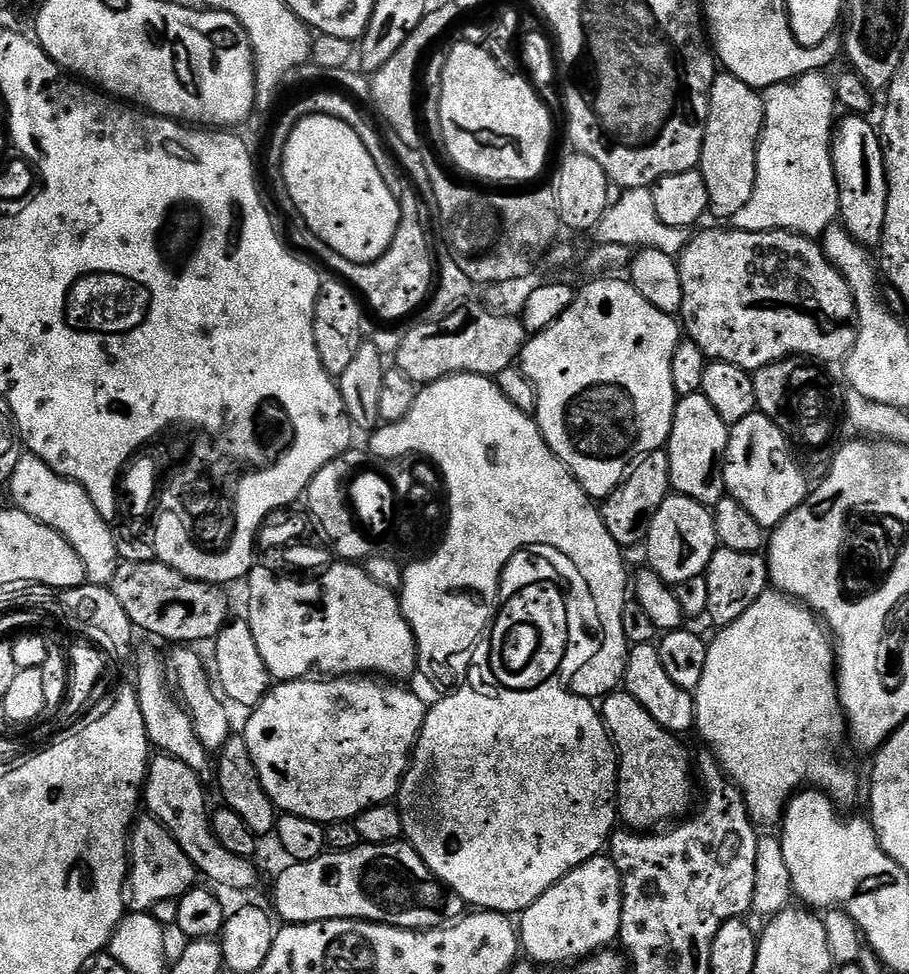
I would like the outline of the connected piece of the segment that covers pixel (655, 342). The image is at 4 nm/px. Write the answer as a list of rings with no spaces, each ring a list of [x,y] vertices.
[[[624,278],[589,279],[566,314],[525,343],[518,361],[538,394],[534,419],[540,433],[584,493],[593,498],[609,496],[633,465],[667,445],[678,399],[670,362],[682,339],[681,325],[676,316],[667,316],[646,302],[631,282],[620,279]]]

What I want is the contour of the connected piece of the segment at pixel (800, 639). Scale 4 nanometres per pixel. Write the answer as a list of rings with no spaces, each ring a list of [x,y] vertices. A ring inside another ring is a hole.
[[[769,590],[762,593],[758,602],[754,602],[754,606],[750,606],[750,610],[746,610],[746,614],[742,614],[742,618],[723,625],[719,629],[714,644],[708,646],[706,666],[702,670],[702,682],[698,682],[698,686],[694,689],[694,695],[696,698],[695,731],[700,732],[701,738],[708,743],[707,751],[715,756],[725,774],[742,790],[746,810],[757,829],[764,830],[764,828],[772,827],[775,829],[781,823],[788,801],[805,786],[815,786],[819,791],[827,792],[829,798],[837,805],[845,806],[844,804],[852,804],[856,800],[862,810],[868,808],[873,789],[874,758],[865,757],[855,772],[854,769],[840,764],[839,758],[836,757],[836,739],[839,738],[840,732],[842,736],[846,728],[844,713],[840,706],[840,696],[836,692],[836,654],[833,641],[830,639],[825,625],[807,604],[787,596],[784,592]]]

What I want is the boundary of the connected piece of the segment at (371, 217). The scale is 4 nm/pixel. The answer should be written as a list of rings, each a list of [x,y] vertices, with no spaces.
[[[317,114],[296,123],[284,147],[283,174],[287,196],[294,198],[307,228],[330,250],[359,264],[375,264],[390,250],[400,221],[399,199],[346,122]]]

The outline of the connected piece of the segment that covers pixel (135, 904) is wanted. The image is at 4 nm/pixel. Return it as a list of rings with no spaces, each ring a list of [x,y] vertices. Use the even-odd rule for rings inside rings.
[[[144,814],[132,825],[128,842],[130,863],[126,881],[126,904],[133,912],[147,913],[153,904],[163,900],[179,900],[198,884],[196,867],[186,858],[182,846],[165,830],[163,824]]]

